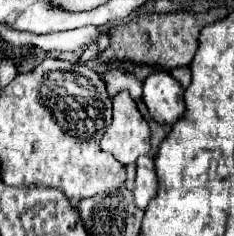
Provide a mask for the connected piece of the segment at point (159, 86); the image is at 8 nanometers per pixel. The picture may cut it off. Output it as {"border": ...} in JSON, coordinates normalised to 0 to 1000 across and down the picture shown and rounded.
{"border":[[[658,305],[615,339],[615,441],[632,449],[641,492],[692,525],[735,534],[761,517],[786,475],[786,373],[718,314],[718,305]]]}

